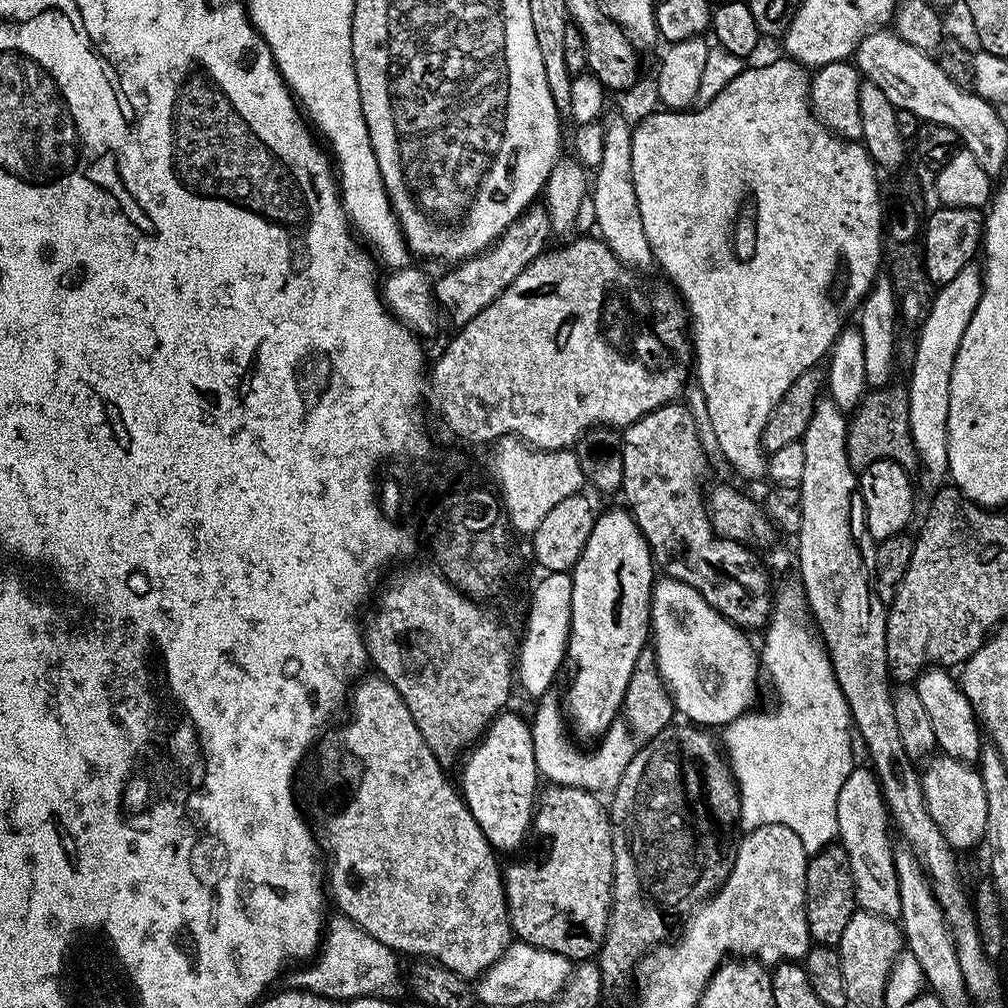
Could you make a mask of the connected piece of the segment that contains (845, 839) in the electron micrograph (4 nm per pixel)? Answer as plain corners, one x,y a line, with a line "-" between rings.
868,766
853,767
846,782
842,782
842,790
838,790
838,840
848,855
857,905
874,915
896,918
900,914
899,882
893,856
894,843
888,837
888,824
890,828
890,814
875,771

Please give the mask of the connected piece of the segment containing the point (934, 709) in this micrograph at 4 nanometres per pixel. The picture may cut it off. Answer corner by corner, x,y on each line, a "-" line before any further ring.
940,666
927,667
916,677
914,687
926,711
928,711
931,724
934,726
936,748
958,760
979,761
982,749
982,741
980,742
981,721
978,719
976,709
972,707
969,699
961,690
959,681
947,672
949,672
947,669

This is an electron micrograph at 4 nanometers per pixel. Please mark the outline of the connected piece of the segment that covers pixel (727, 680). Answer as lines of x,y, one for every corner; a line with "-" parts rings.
671,578
657,579
652,586
652,606
650,609
650,640
654,647
654,663
659,669
659,675
668,690
672,701
675,704
675,711
683,717
685,721
691,722
697,726
723,726
730,723
732,720
737,720
739,716
743,716
745,712
753,707
752,699
756,696
756,675
762,672
762,665
758,659
757,649
752,649
752,644
743,636
745,633
741,631
737,625
733,624
731,620
727,620
721,612
714,610
702,598
702,594
698,594
698,590
694,590
694,586
690,586
681,580
674,580

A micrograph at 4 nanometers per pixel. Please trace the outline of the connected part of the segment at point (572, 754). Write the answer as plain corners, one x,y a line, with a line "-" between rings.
560,704
553,708
542,708
535,705
531,717
532,745
537,773
549,783
568,785
571,788
582,788
593,794
605,794
615,791
620,776
625,772
626,766
632,757
630,746
626,746
630,740
627,729
620,724
614,724
599,739
599,746
590,754
583,754
572,743
568,742
564,734
564,712

